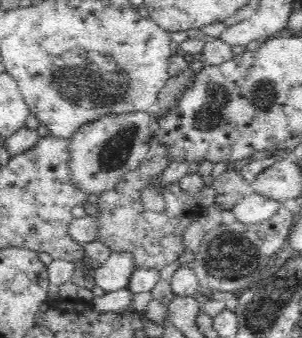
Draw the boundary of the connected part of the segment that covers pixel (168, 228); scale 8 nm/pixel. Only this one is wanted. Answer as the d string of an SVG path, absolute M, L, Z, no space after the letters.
M151 138L147 157L139 168L128 172L114 189L99 197L96 221L98 241L107 245L112 253L130 250L135 254L135 264L138 268L160 270L177 261L186 252L184 236L189 225L201 215L201 207L197 205L193 196L181 190L179 184L174 184L164 190L165 211L159 213L144 210L141 204L141 191L147 189L147 185L155 181L155 177L159 177L169 165L166 149L157 145L157 142Z

